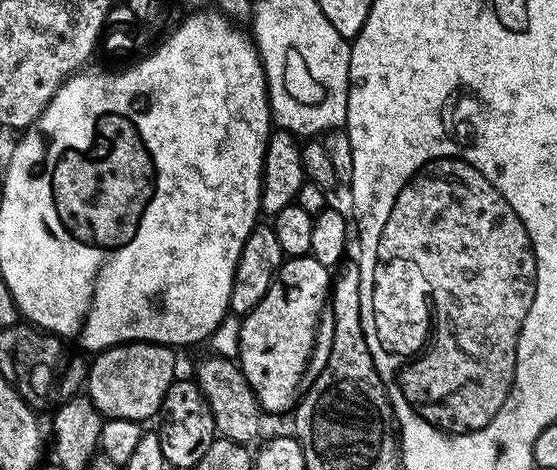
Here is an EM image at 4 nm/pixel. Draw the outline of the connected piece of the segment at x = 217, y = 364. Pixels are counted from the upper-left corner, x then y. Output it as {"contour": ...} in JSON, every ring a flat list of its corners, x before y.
{"contour":[[214,353,208,356,208,359,200,361,199,368,193,372,193,378,205,393,207,404,213,413,216,432,222,438,233,440,234,443,251,445,251,442,258,437,265,418,255,391,249,385,242,367,234,358]]}

